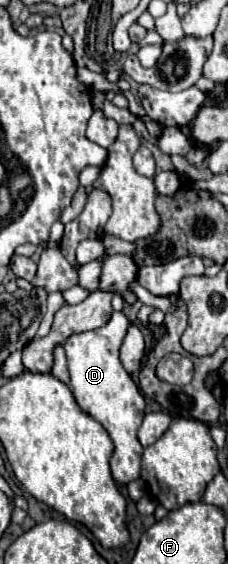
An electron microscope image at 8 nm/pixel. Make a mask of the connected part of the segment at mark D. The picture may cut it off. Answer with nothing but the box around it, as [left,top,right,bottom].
[65,311,145,483]

